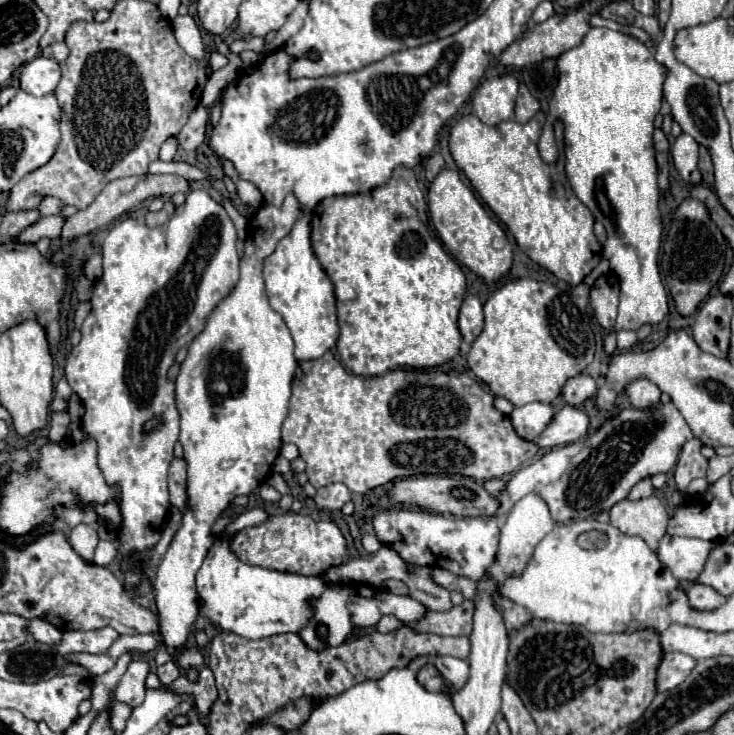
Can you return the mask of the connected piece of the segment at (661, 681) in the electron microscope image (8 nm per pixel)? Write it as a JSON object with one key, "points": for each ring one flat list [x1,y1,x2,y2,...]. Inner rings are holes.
{"points":[[670,652,662,656,660,668,658,668,658,692,666,692,682,684,692,668,696,666,696,660,682,652]]}

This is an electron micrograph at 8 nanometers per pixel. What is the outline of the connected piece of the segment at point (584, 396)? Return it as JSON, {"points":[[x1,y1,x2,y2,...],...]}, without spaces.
{"points":[[578,374,574,378,568,378,564,388,562,388,562,398,566,404,570,406,580,406,584,404,586,400,590,400,594,394,596,394,596,380,592,376,584,376,584,374]]}

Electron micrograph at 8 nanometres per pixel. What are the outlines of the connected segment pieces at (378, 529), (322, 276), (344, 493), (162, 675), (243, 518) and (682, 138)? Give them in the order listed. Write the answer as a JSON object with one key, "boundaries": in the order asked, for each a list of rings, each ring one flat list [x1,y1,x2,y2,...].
{"boundaries":[[[394,508,378,512,372,518,372,526,378,542,392,548,404,562,414,566,442,568,474,582,488,578,488,568,494,564,498,552,500,530,496,520,486,516,446,518,444,514,430,510]],[[310,216,296,222,292,232,280,240,276,252,270,256,268,272,268,300,270,306,282,314,290,334,294,338,296,360,314,360,328,352,338,340,338,320,336,320,336,300,332,292,332,282,320,268,312,246,310,246]],[[328,484,320,488,318,494,314,496,318,508,326,510,340,510,348,500,350,500,350,490,346,488,346,484]],[[168,662,168,664,158,666,156,676,160,678,160,682,162,682,164,686,168,686,168,684,172,684,172,682,174,682,174,680,180,676,180,670,178,670,176,662]],[[252,508,252,510,240,514,232,524,228,524,228,526,226,526,226,534,228,534,228,536,234,536,238,530,242,530,242,528,246,528,246,526,260,526,260,524,264,524,266,520,268,520,268,514,266,514,262,508]],[[680,134,672,146,672,160,680,176,690,184,700,184,702,176,698,172,698,144,692,136]]]}

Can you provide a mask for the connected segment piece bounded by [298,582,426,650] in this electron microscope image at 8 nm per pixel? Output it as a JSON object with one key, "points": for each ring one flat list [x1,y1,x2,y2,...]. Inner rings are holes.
{"points":[[356,582,328,586,318,598,310,598,308,604,312,608,312,618,300,628,298,636,312,650,324,650,328,644,340,646,340,644,346,642,346,638,348,638,348,634,354,626,374,628,380,622,380,618,386,616,386,614,394,614,404,624,416,624,426,614,426,608,410,596,398,596,398,594,388,592,388,590,374,588,374,586,368,586,368,584,356,584],[322,622,328,626,328,640,326,642,318,640,318,636,314,634,314,626,322,624]]}

